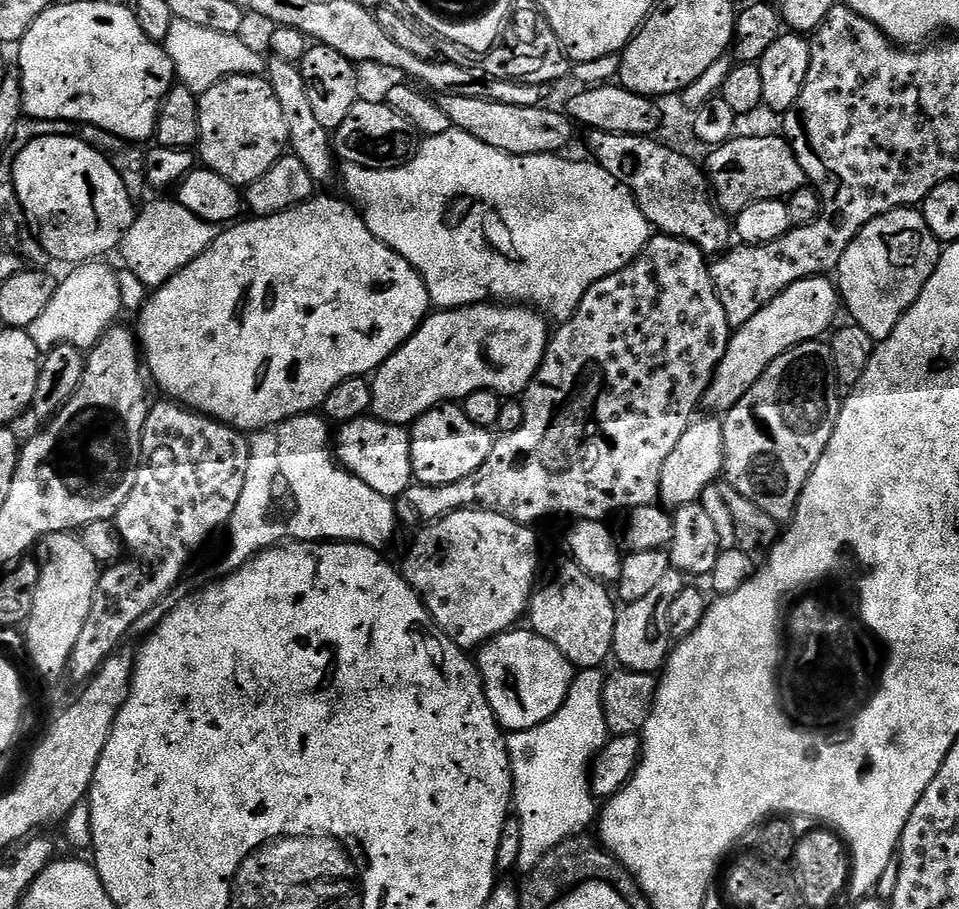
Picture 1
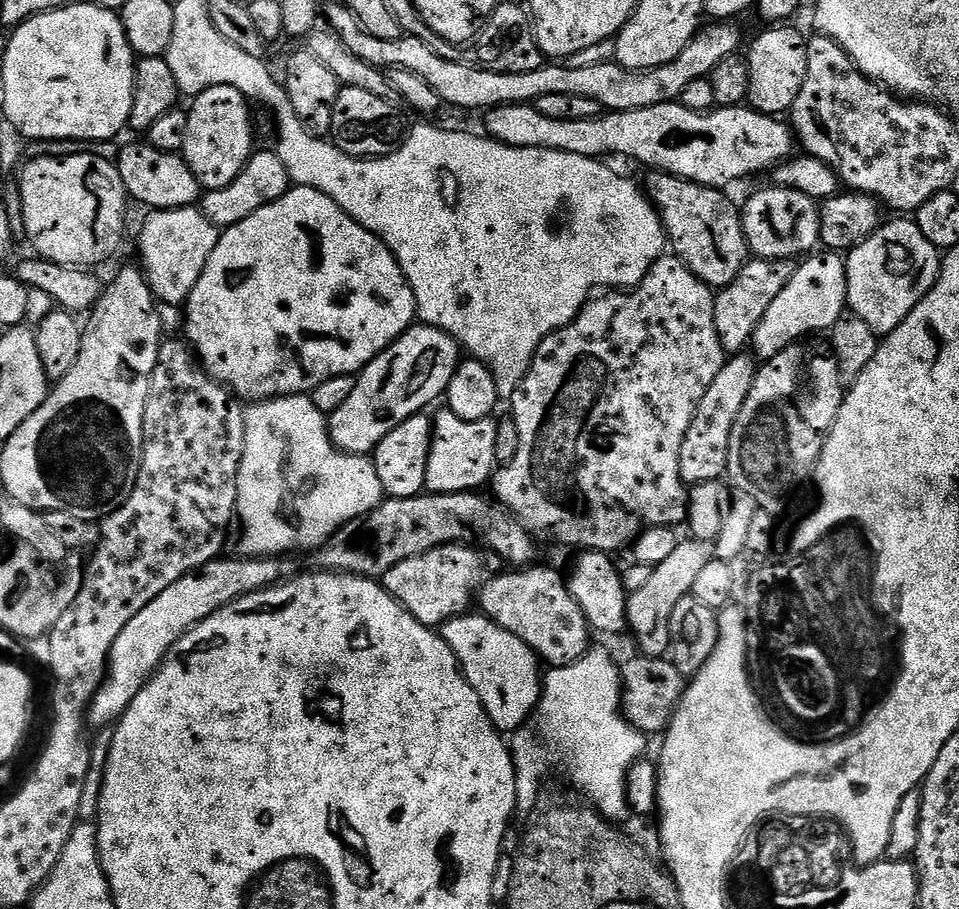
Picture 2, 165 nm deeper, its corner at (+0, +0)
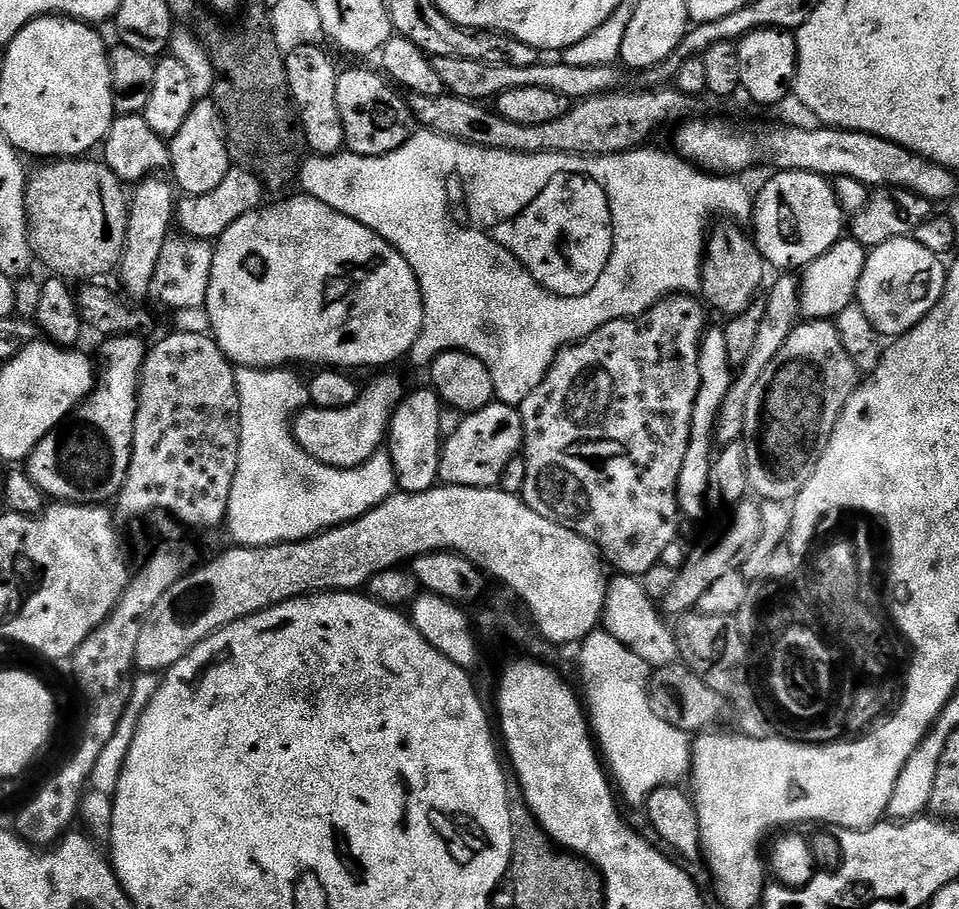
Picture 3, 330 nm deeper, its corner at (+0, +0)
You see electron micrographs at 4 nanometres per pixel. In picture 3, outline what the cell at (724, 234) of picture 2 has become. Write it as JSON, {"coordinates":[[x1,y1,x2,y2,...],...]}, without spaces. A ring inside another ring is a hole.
{"coordinates":[[716,223,711,225,706,236,704,268,700,271,700,292,703,303,709,309,717,308,724,318,731,318,742,314,742,310,746,310,746,306,750,306,761,295,765,287,766,265,762,254,756,249,753,237,745,229,744,233,739,223]]}

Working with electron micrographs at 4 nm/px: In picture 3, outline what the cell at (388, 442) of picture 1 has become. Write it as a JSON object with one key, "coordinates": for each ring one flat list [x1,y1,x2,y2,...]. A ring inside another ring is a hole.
{"coordinates":[[424,386,417,392,409,391,392,413,386,437,386,451,394,466,397,489,401,492,425,492,437,487,442,447,440,411,442,405,439,396,431,387]]}

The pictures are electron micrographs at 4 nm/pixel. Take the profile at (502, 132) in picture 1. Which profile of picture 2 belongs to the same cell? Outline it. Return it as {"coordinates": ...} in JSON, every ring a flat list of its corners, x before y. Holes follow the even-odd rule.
{"coordinates":[[679,102,646,106,642,110,608,112,589,120,559,120,546,118,532,104,503,104,487,113,487,135,511,148,542,148,545,152,569,152,579,156,608,158,625,156,645,164,645,169,665,172,707,188,727,189,727,184,756,176,759,172,771,173,777,164,783,164,793,155,794,133,783,119,757,112,751,106,739,108,716,108,711,112,686,110]]}

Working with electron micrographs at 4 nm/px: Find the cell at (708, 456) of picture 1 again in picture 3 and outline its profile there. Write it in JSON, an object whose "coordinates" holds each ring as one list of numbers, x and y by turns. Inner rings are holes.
{"coordinates":[[780,274,776,281,767,289,766,295,763,297,766,306,766,314,762,314,762,323,758,329,756,341,754,341,754,351,751,352,750,358,746,358,746,362,735,373,732,385,722,402,722,410,720,417,716,423,716,434,714,437,717,445,735,444,744,435,744,423,746,422,746,402,750,398,750,390,754,390,754,386,758,382,758,378,762,378,766,366,770,366,770,362,774,362,774,357,778,355,778,350,782,350,782,346,786,346,786,338,790,338,790,334,801,323,800,314,800,276,796,274]]}

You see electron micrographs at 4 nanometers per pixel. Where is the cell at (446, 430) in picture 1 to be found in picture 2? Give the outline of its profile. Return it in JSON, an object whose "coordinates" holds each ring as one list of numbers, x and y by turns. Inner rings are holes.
{"coordinates":[[441,410,432,420,432,445,426,462,425,489,432,494,480,490,493,479,498,467,494,442,497,421,489,418,466,422,458,414]]}

